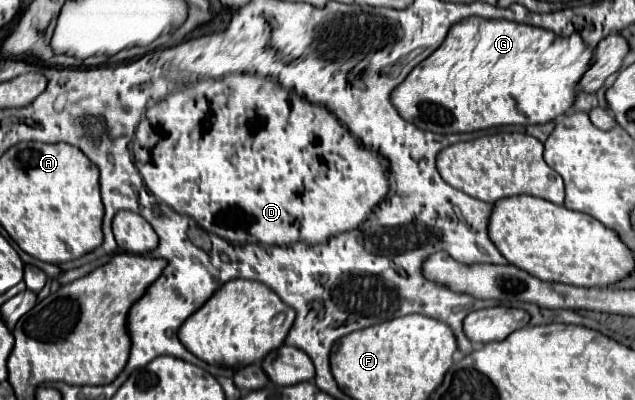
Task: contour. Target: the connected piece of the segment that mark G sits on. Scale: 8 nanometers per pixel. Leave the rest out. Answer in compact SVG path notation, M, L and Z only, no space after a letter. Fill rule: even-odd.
M469 17L455 23L443 45L435 49L431 57L415 65L405 81L393 89L391 105L395 105L405 121L431 133L473 133L499 125L547 123L573 107L577 81L589 69L591 57L593 51L587 49L577 33L571 37L559 37L541 27L529 27L505 19Z

